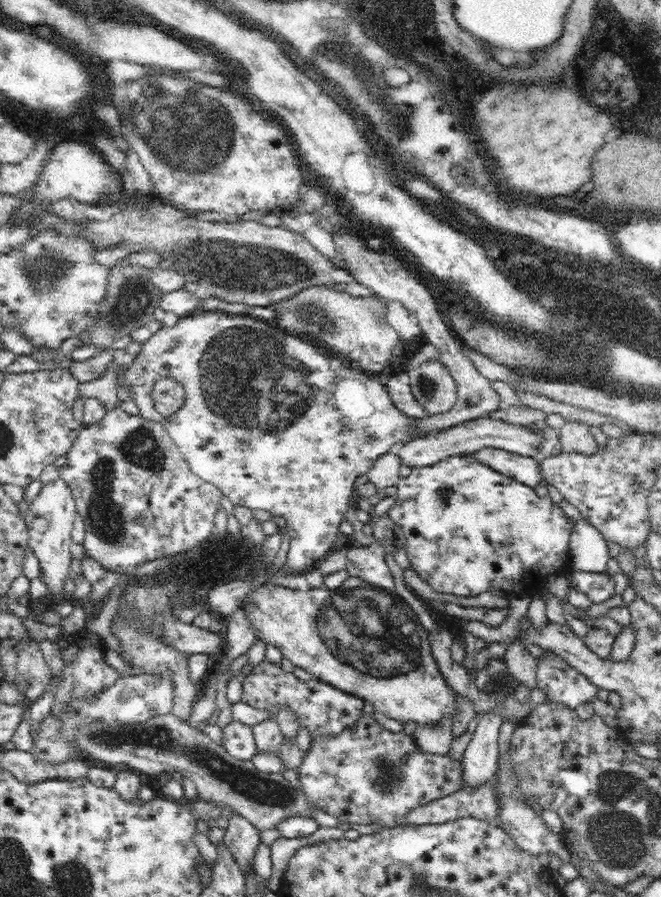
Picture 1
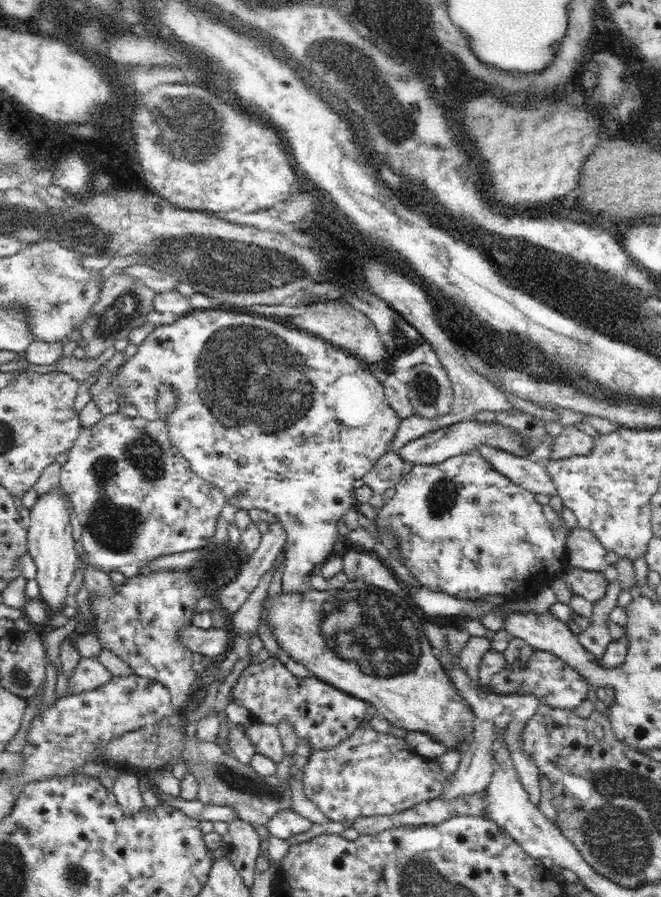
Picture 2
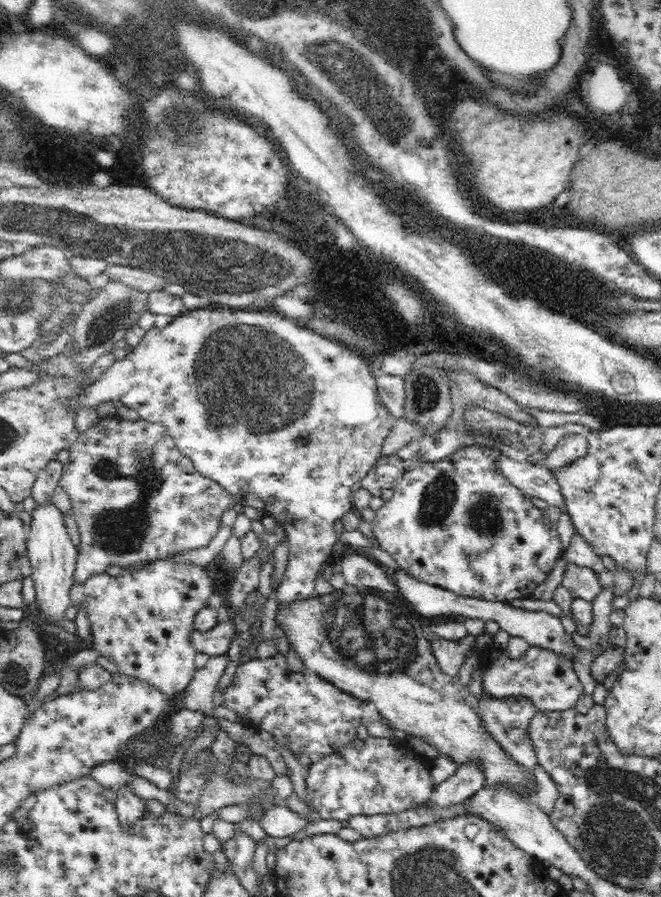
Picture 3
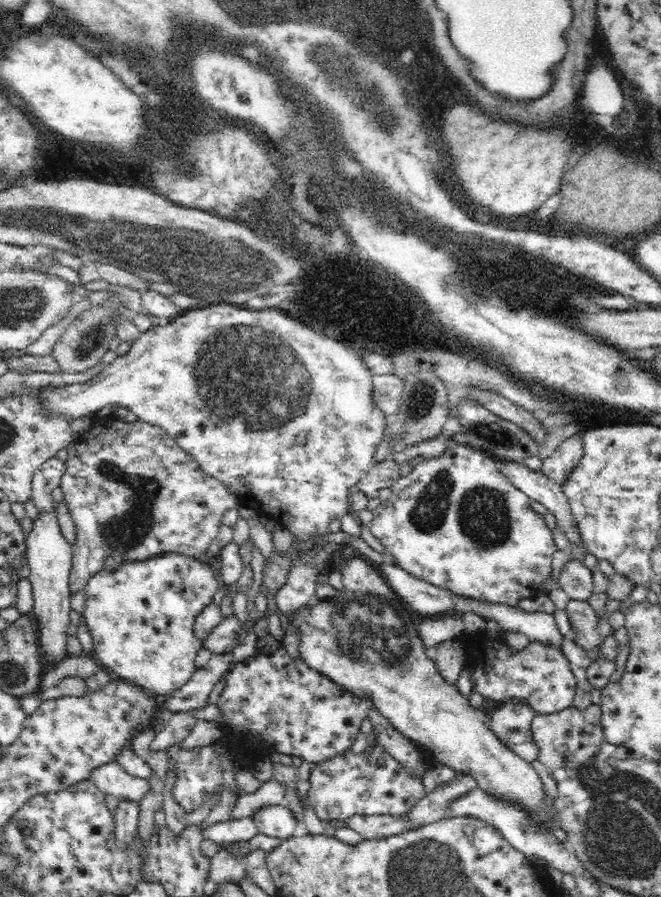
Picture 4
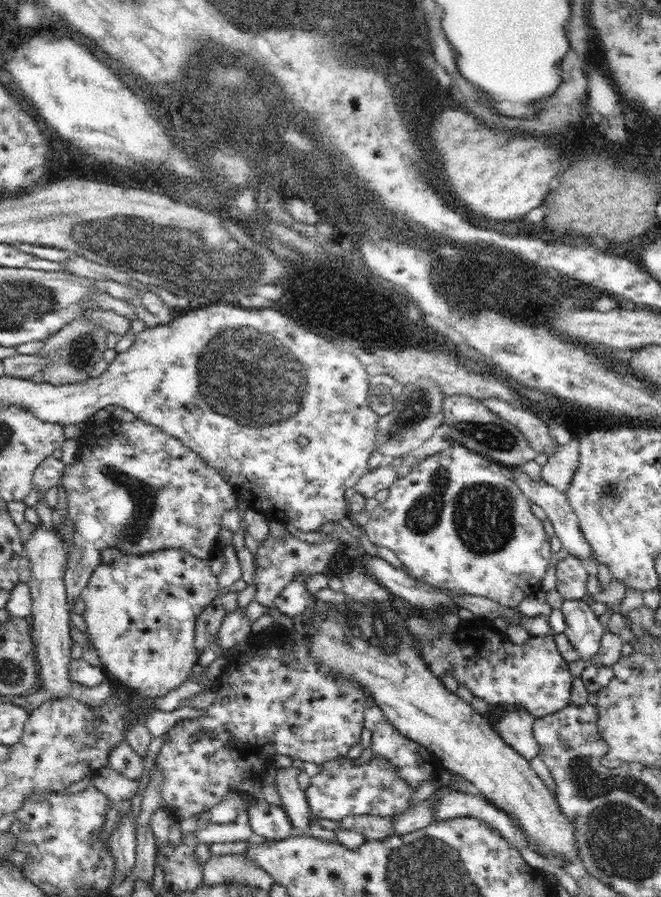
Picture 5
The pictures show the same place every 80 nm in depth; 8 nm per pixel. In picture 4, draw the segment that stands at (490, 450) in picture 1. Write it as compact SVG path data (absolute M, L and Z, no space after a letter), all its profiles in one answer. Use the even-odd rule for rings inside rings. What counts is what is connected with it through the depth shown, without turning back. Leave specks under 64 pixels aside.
M498 459L500 470L506 478L529 498L544 504L557 518L557 524L565 531L570 542L581 542L579 530L575 528L574 519L561 484L556 482L544 470L533 470L530 466L518 464L514 460Z

